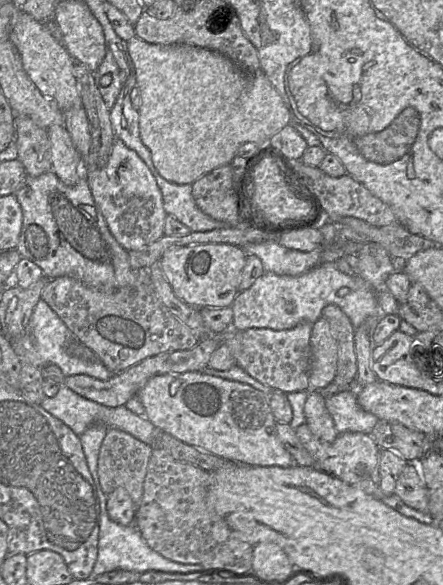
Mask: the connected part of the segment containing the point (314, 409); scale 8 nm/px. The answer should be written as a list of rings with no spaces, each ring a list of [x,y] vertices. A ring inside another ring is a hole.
[[[312,392],[308,395],[304,405],[305,424],[311,432],[320,440],[333,442],[338,436],[333,418],[328,412],[326,395],[319,392]]]

